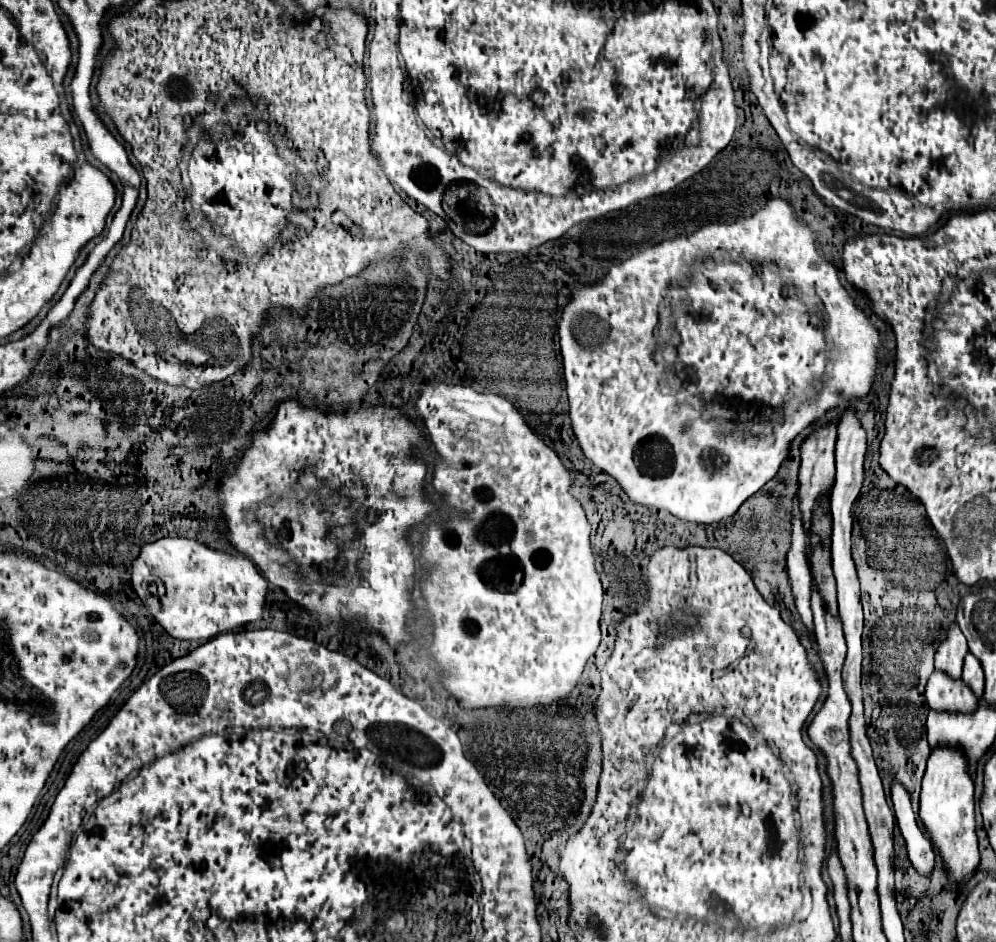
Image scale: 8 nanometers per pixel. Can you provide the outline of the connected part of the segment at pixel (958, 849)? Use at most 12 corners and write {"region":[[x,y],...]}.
{"region":[[931,752],[919,818],[955,882],[979,866],[969,758]]}

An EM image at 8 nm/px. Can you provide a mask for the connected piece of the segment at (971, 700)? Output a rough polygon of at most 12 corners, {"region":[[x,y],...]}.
{"region":[[933,670],[925,688],[933,710],[971,712],[975,696],[961,678]]}

